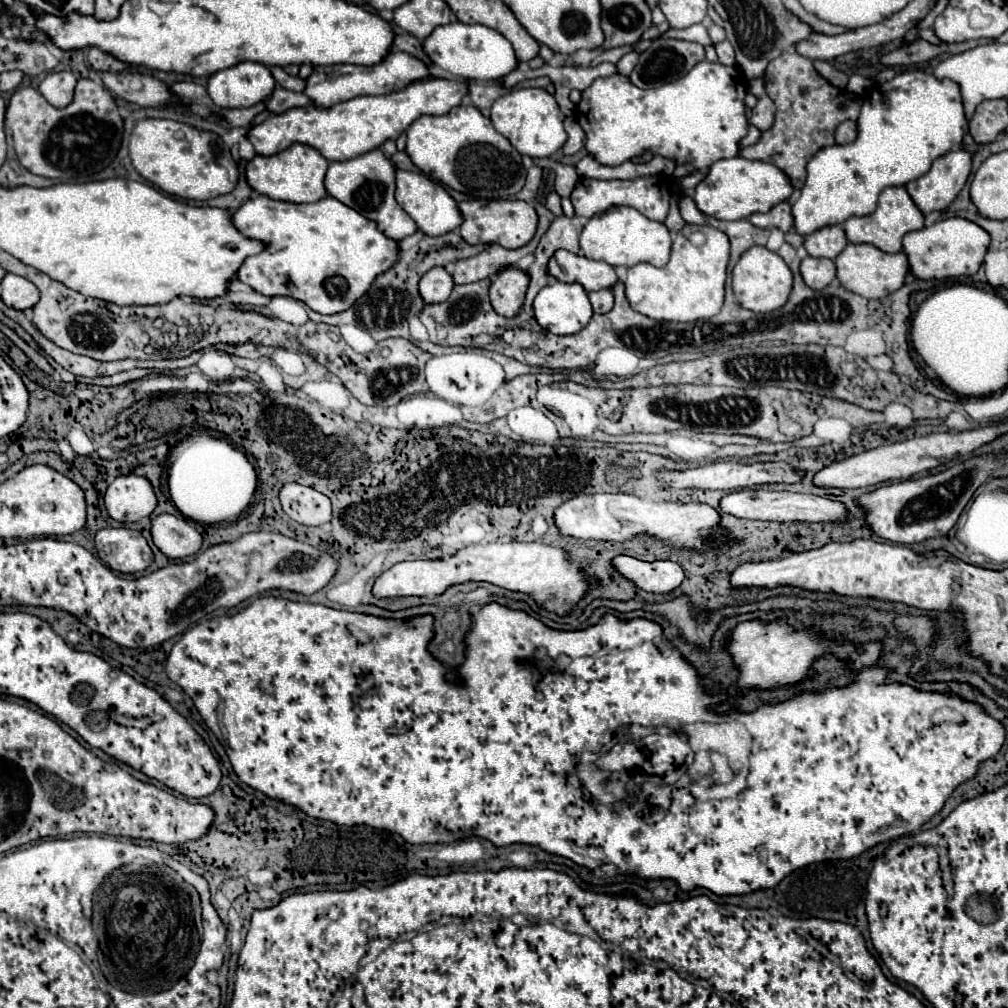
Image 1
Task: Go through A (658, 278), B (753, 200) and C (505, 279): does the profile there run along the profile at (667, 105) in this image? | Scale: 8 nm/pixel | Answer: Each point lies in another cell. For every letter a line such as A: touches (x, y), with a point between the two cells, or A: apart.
A: apart
B: touches (721, 158)
C: apart

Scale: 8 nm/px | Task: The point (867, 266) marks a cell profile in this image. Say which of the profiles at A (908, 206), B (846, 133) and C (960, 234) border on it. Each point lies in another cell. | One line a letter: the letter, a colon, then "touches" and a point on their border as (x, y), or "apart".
A: touches (875, 246)
B: apart
C: touches (908, 260)

